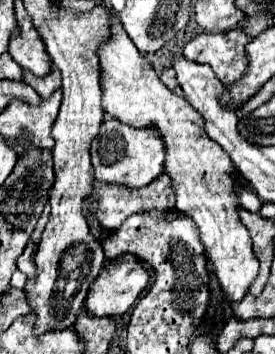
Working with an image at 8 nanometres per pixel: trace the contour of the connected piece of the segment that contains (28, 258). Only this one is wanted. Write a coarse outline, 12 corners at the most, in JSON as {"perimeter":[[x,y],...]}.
{"perimeter":[[44,214],[38,220],[28,246],[18,258],[18,270],[34,274],[34,252],[44,230]]}

